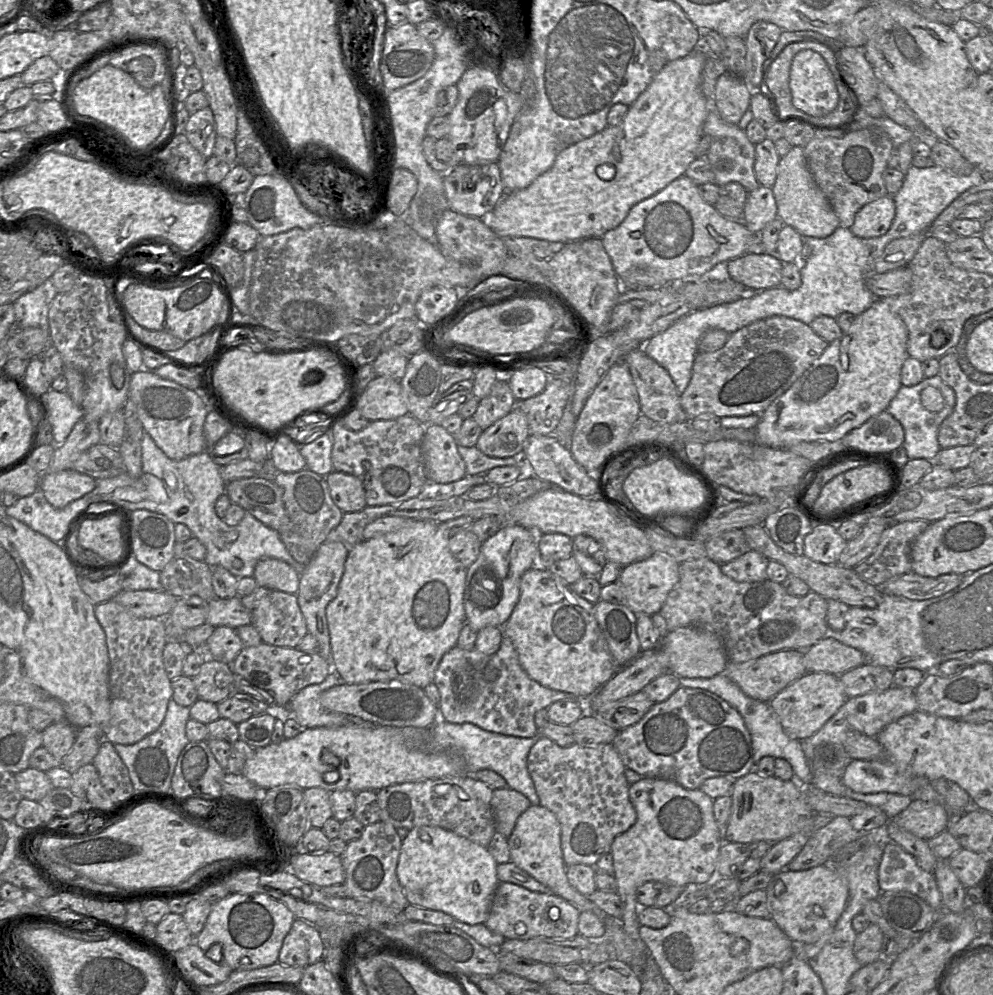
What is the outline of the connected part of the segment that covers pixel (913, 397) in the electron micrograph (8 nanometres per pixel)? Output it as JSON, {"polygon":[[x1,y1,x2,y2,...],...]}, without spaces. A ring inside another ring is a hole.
{"polygon":[[939,375,924,378,914,386,901,386,896,396,889,403,886,411,897,419,904,429,903,447,907,456,912,459,932,460,939,453,941,447,937,440,937,434,942,422,953,412,956,402,954,390,947,385],[927,387,937,388,944,399,944,407,939,412,928,411,921,403,921,392]]}

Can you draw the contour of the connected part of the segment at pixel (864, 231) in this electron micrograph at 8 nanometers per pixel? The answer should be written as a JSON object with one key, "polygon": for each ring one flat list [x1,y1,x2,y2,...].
{"polygon":[[886,195,864,205,849,228,859,238,876,238,888,232,895,218,893,196]]}

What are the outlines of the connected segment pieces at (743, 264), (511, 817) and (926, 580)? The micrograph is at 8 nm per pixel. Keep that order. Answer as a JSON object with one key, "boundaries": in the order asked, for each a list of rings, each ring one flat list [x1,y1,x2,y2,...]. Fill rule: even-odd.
{"boundaries":[[[746,253,726,263,728,276,752,291,780,286,784,262,775,254]],[[507,787,493,791,491,806,496,821,496,832,508,839,518,818,531,806,531,802,522,793]],[[913,572,894,577,879,586,884,594,922,601,935,598,956,589,965,575,944,574,923,577]]]}

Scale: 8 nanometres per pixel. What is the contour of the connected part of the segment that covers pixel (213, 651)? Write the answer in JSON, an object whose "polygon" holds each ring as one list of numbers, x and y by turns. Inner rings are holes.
{"polygon":[[218,626,207,640,202,652,209,658,231,664,242,649,243,643,235,629]]}

